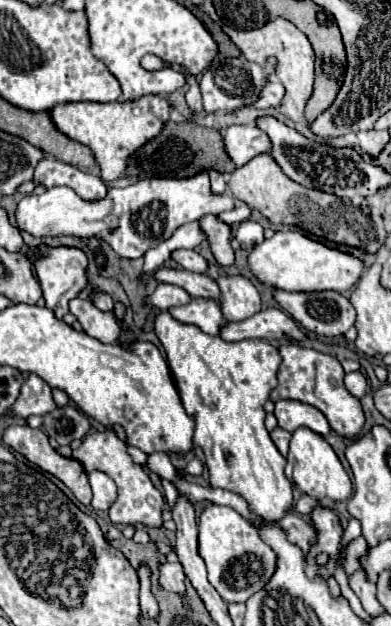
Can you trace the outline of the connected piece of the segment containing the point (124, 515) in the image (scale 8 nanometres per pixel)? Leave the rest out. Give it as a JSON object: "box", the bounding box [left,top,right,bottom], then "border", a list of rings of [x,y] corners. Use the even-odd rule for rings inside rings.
{"box":[72,430,164,526],"border":[[[114,430],[88,434],[82,440],[80,448],[76,448],[72,452],[72,458],[80,460],[80,464],[84,466],[86,472],[100,470],[100,472],[108,474],[116,482],[118,498],[116,498],[116,502],[108,510],[112,522],[116,522],[116,524],[136,524],[136,522],[142,522],[146,526],[162,526],[160,512],[162,512],[162,506],[164,506],[164,498],[154,488],[154,484],[152,484],[150,476],[144,472],[144,468],[140,464],[134,464],[134,460],[128,454],[126,444],[116,436]]]}

